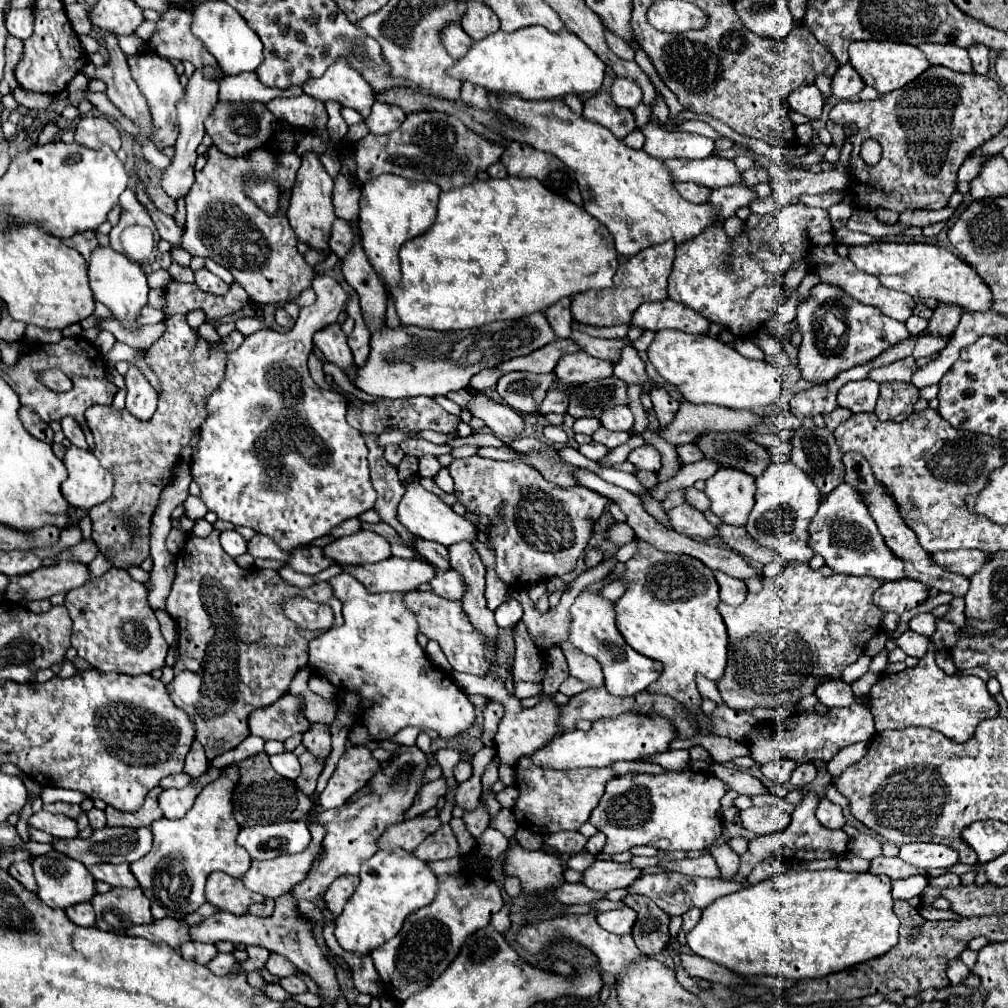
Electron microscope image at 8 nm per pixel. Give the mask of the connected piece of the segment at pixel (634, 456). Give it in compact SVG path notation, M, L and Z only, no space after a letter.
M644 444L644 446L636 448L636 450L632 450L628 460L640 470L650 470L650 472L660 470L660 452L650 444Z

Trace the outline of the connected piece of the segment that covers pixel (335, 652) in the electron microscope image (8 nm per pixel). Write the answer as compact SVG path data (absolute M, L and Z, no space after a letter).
M348 572L330 578L328 584L342 602L344 624L312 638L308 666L330 684L340 686L338 690L354 692L360 698L352 720L366 726L372 740L390 740L406 726L430 728L440 736L456 736L474 724L474 706L468 696L450 682L448 674L432 666L416 642L418 622L404 606L402 592L370 594Z

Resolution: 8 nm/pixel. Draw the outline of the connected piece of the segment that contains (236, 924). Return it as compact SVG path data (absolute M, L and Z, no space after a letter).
M292 892L276 898L276 908L274 908L272 916L256 918L252 914L232 916L228 912L216 912L208 920L204 920L200 926L192 926L190 930L192 930L194 942L212 942L214 944L218 940L228 940L228 942L234 942L234 944L256 944L256 946L262 946L270 952L282 954L300 972L308 974L316 982L316 986L320 990L318 994L324 1002L334 1006L336 998L340 996L340 984L336 980L336 970L330 966L322 948L316 944L316 940L312 936L312 924L298 912L296 898L292 896Z

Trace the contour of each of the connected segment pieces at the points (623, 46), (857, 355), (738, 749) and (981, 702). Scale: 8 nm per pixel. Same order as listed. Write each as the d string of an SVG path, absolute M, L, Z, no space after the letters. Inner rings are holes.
M606 34L606 44L618 58L634 60L634 50L626 42L620 42L620 38L616 38L614 34Z
M830 282L816 284L810 290L810 296L798 304L796 322L802 334L802 344L798 348L798 368L802 370L802 376L814 384L828 382L844 370L850 370L858 364L866 364L872 358L880 356L890 346L910 336L902 322L884 316L874 306L866 306L858 302L848 292L844 292L840 286L830 284ZM828 302L832 304L832 310L826 314L824 306ZM836 322L842 322L842 326L846 326L846 332L842 338L836 338L834 334L830 334L830 326Z
M696 734L696 736L686 738L686 740L674 740L669 748L672 750L688 750L692 746L706 748L714 762L730 762L736 756L748 756L748 746L746 744L740 744L740 742L730 740L730 738L712 736L712 734Z
M930 644L930 650L920 658L920 662L914 668L906 668L906 670L896 672L896 674L888 674L888 672L880 674L880 680L868 692L868 706L870 706L872 716L874 716L876 732L882 732L888 728L926 726L930 730L942 732L946 738L950 738L954 742L966 742L974 734L976 726L982 720L998 716L998 704L988 694L986 684L976 676L948 676L948 674L944 674L944 670L940 670L936 666L934 652L936 652L936 648L934 648L934 644Z

